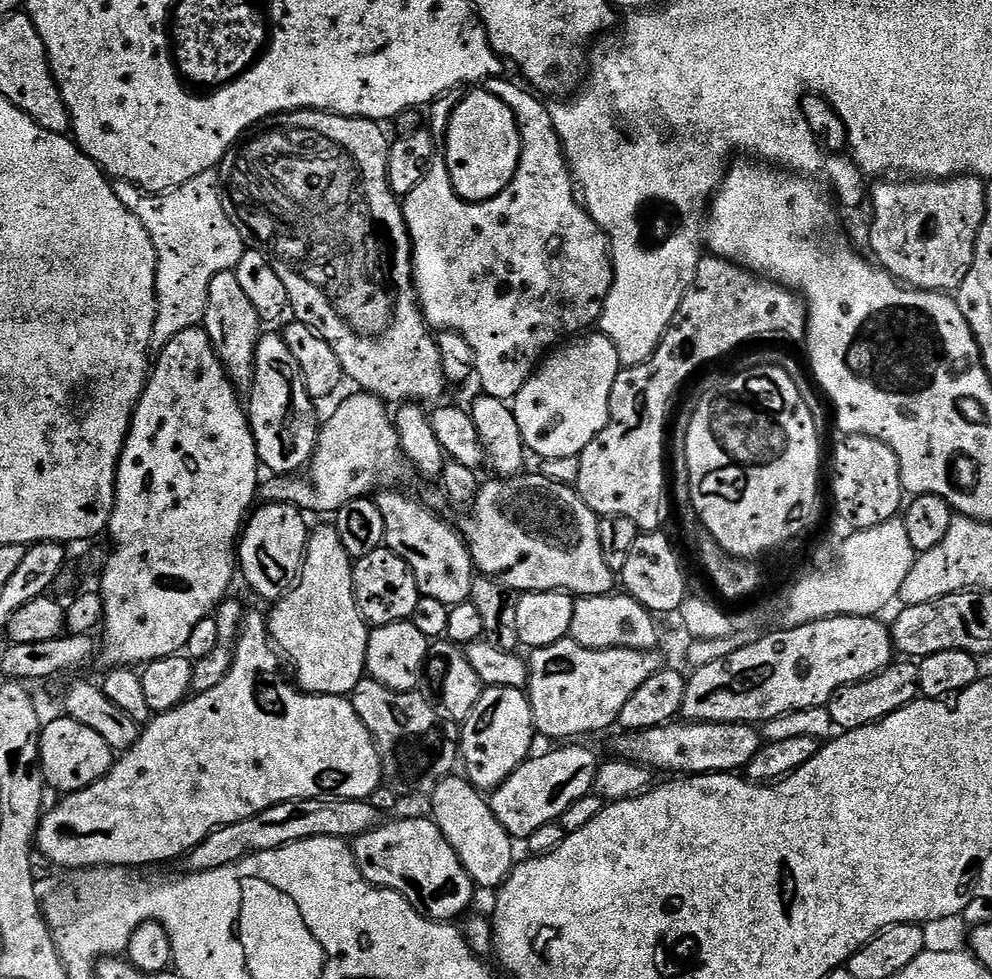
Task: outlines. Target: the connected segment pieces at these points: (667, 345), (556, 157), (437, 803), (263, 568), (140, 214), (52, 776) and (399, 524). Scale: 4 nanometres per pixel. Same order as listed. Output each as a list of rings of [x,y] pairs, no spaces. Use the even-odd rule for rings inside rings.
[[[711,254],[705,255],[698,262],[694,282],[686,290],[654,354],[646,362],[625,367],[616,376],[610,394],[606,426],[578,457],[580,465],[574,487],[582,502],[586,502],[586,506],[590,506],[590,510],[596,513],[597,517],[630,518],[630,522],[634,522],[641,533],[657,531],[661,527],[660,507],[664,504],[664,496],[666,500],[668,407],[671,406],[676,391],[699,368],[730,355],[735,348],[740,348],[751,340],[781,340],[784,344],[796,344],[805,339],[807,330],[808,309],[805,308],[803,299],[791,288],[773,284],[771,280],[763,279],[731,260],[721,260],[719,256]]]
[[[493,78],[487,81],[486,88],[513,111],[517,126],[520,128],[521,158],[513,180],[492,200],[468,203],[455,193],[447,170],[447,162],[443,155],[438,154],[432,160],[432,165],[426,170],[422,182],[418,182],[418,186],[414,186],[414,190],[410,190],[410,194],[403,197],[402,207],[404,221],[412,234],[412,279],[416,281],[416,298],[424,321],[427,322],[429,329],[440,332],[457,332],[462,338],[466,338],[466,342],[470,342],[470,350],[474,350],[474,362],[476,363],[474,376],[475,379],[480,379],[480,384],[484,387],[481,388],[483,395],[508,402],[522,390],[522,386],[531,378],[532,373],[536,371],[540,361],[547,353],[553,351],[561,342],[587,333],[599,321],[600,313],[604,311],[608,291],[612,288],[612,248],[608,244],[607,234],[594,222],[594,218],[578,199],[578,188],[574,183],[568,162],[564,159],[564,147],[560,144],[558,134],[554,130],[549,105],[547,103],[544,105],[540,101],[543,99],[539,95],[533,94],[527,87],[519,88],[518,85],[511,84],[510,81],[504,79]]]
[[[453,774],[432,791],[430,803],[431,819],[435,820],[442,830],[446,842],[454,846],[454,854],[458,854],[462,866],[470,874],[472,883],[480,890],[499,889],[514,867],[514,840],[508,835],[502,822],[494,818],[491,803],[486,799],[485,793],[474,787],[463,775]]]
[[[264,504],[253,511],[241,533],[237,547],[241,575],[268,602],[280,600],[299,583],[310,535],[310,527],[305,519],[305,513],[292,504]]]
[[[219,171],[198,174],[169,192],[145,192],[125,180],[115,181],[114,187],[122,206],[139,218],[154,242],[156,317],[151,351],[159,354],[174,334],[203,325],[210,282],[214,282],[214,274],[231,272],[238,266],[246,250],[246,236],[224,209]]]
[[[61,718],[43,725],[40,734],[40,757],[44,767],[44,776],[48,779],[49,789],[57,788],[60,794],[81,792],[107,776],[114,763],[112,747],[90,726],[82,726],[82,722]]]
[[[384,490],[375,497],[382,510],[384,544],[410,566],[420,587],[421,596],[438,598],[438,602],[455,606],[469,603],[472,595],[474,565],[464,537],[440,516],[435,516],[424,504],[403,496],[400,490]]]

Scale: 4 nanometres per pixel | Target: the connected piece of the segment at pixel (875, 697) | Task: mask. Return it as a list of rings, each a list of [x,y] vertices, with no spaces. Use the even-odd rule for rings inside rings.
[[[893,662],[862,682],[838,689],[826,705],[833,725],[844,732],[853,732],[862,726],[870,726],[885,720],[890,714],[894,714],[894,710],[902,710],[902,706],[917,700],[920,696],[920,665],[916,662],[900,663],[904,664]]]

